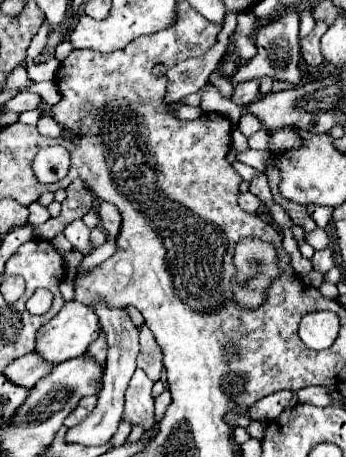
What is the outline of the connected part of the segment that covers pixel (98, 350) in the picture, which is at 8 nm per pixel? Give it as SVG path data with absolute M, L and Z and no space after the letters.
M100 330L100 336L88 346L88 350L84 352L84 356L96 360L96 362L102 366L102 370L104 370L104 368L106 368L106 354L108 354L108 344L106 344L104 332Z

